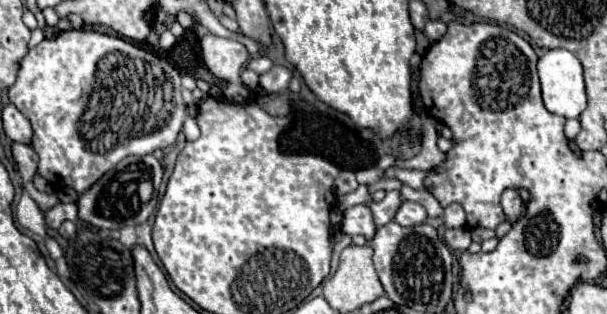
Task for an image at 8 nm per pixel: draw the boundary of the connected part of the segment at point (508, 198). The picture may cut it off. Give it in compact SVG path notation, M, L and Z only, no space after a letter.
M505 189L505 193L501 195L501 207L505 211L505 219L509 223L515 223L523 209L523 201L521 201L517 189Z

